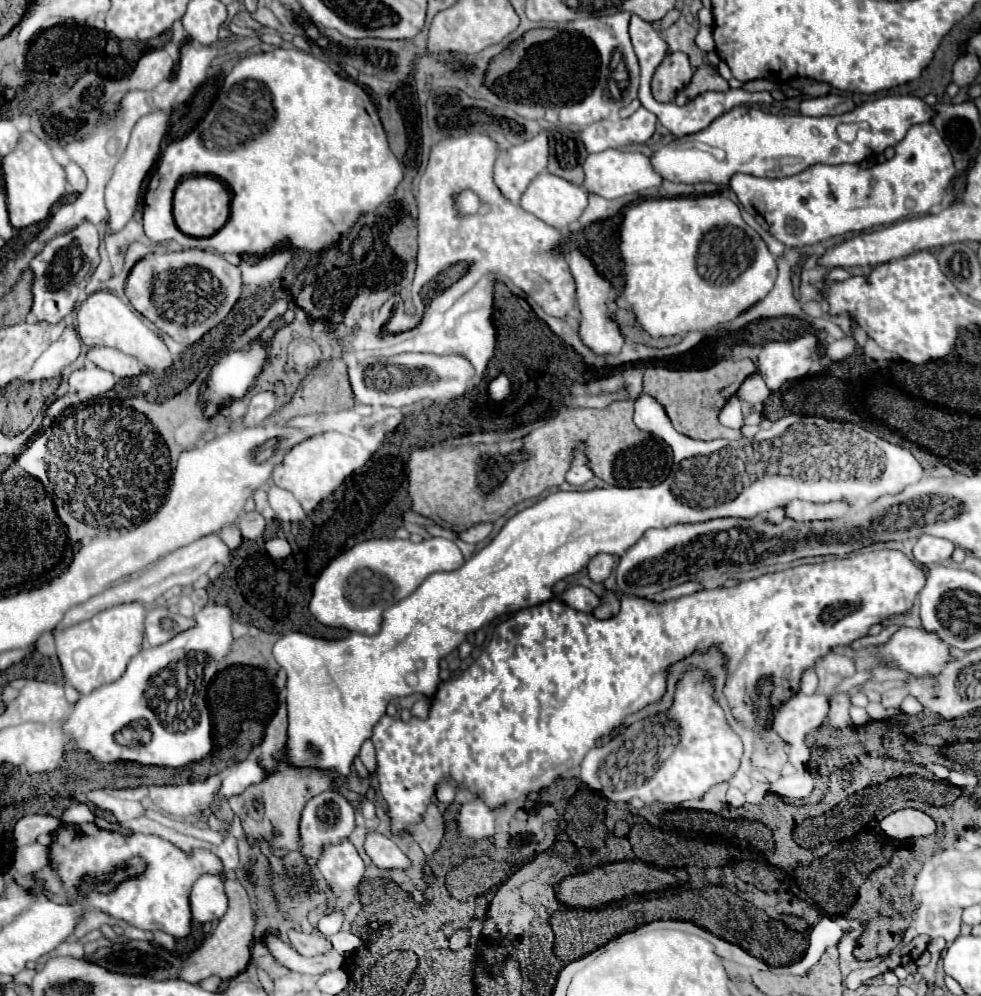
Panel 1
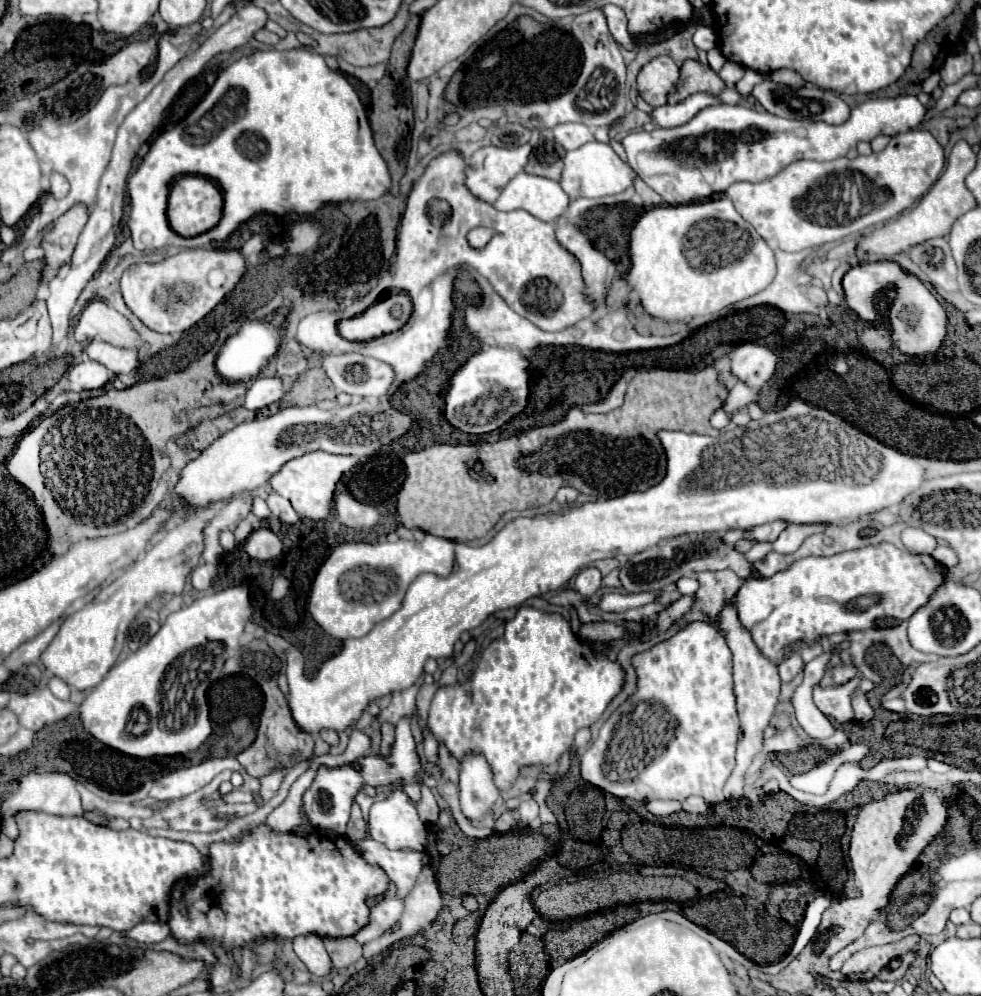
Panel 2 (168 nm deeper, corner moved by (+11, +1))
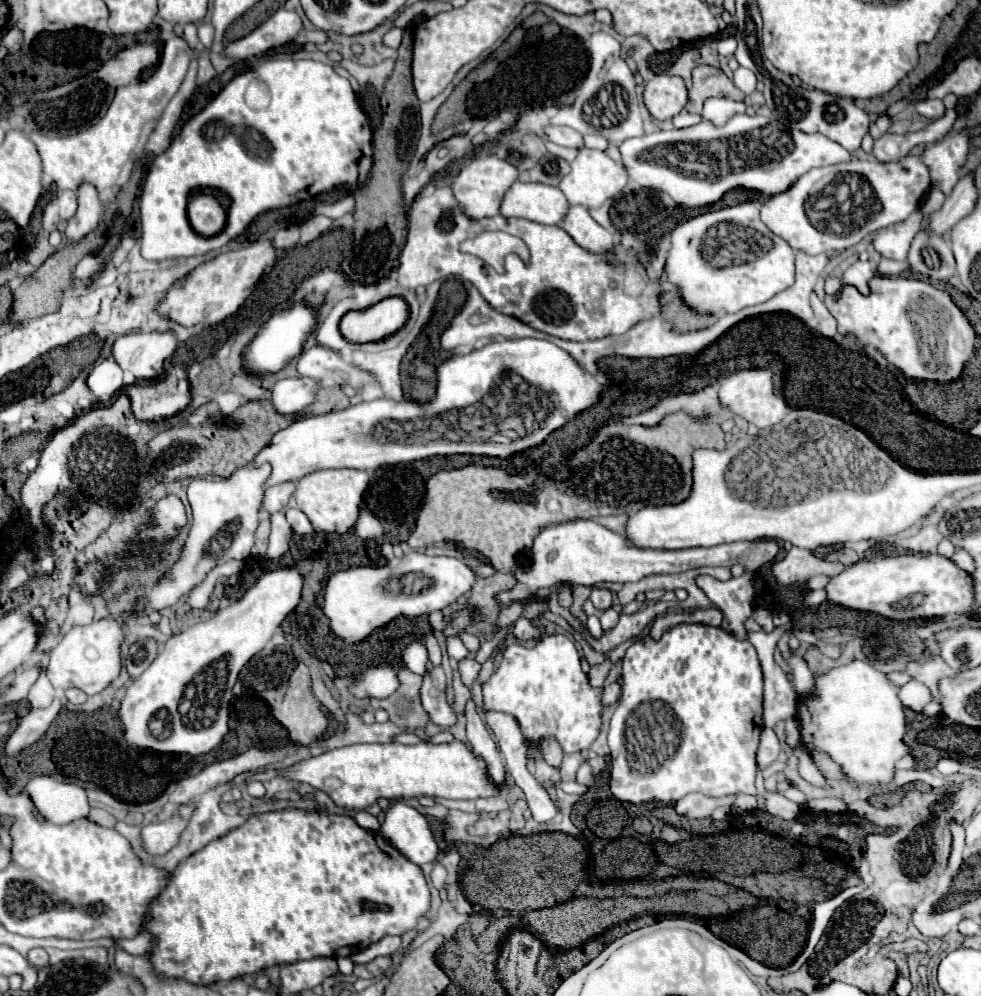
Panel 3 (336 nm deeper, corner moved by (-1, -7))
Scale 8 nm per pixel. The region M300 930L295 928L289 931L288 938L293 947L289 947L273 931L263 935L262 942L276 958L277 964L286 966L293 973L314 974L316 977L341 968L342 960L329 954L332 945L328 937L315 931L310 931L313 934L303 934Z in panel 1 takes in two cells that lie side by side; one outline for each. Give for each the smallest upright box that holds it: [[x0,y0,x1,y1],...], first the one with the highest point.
[[288,929,332,957],[262,931,342,976]]

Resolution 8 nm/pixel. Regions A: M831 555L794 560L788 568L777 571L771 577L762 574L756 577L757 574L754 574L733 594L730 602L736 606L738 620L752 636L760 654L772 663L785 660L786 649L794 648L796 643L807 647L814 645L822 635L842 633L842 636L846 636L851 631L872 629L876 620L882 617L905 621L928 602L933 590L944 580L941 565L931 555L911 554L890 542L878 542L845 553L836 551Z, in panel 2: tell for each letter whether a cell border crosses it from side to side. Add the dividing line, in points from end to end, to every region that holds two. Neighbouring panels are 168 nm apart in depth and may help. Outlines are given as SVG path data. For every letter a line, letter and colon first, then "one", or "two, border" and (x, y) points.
A: one

